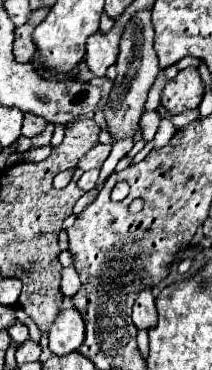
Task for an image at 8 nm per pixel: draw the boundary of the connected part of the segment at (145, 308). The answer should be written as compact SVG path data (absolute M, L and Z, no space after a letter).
M143 288L141 294L135 300L133 306L133 322L139 330L149 330L157 322L157 310L155 310L155 298L149 288Z

